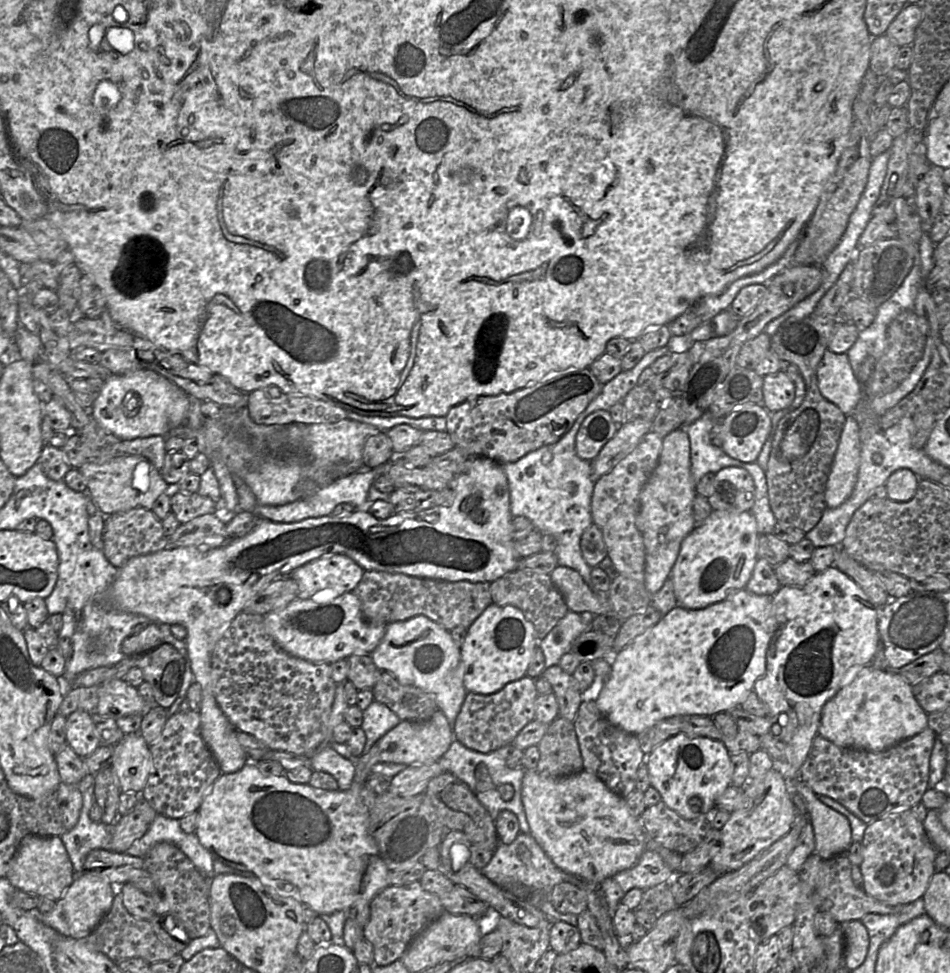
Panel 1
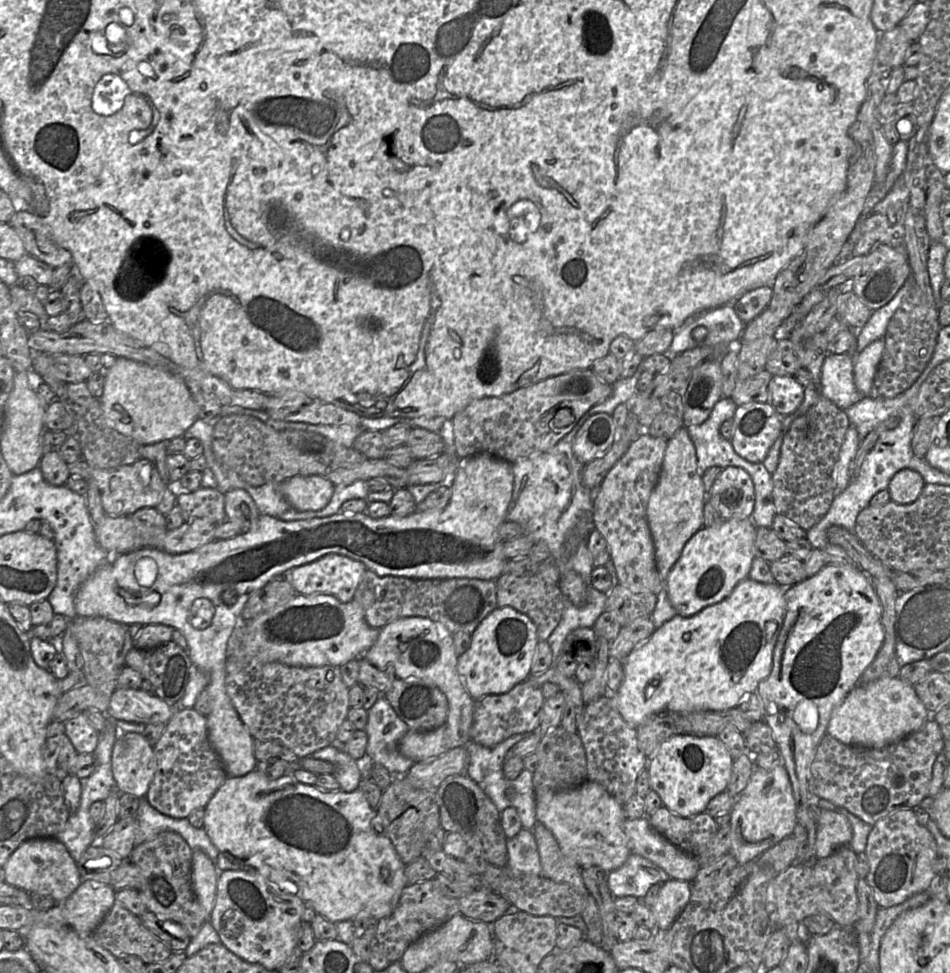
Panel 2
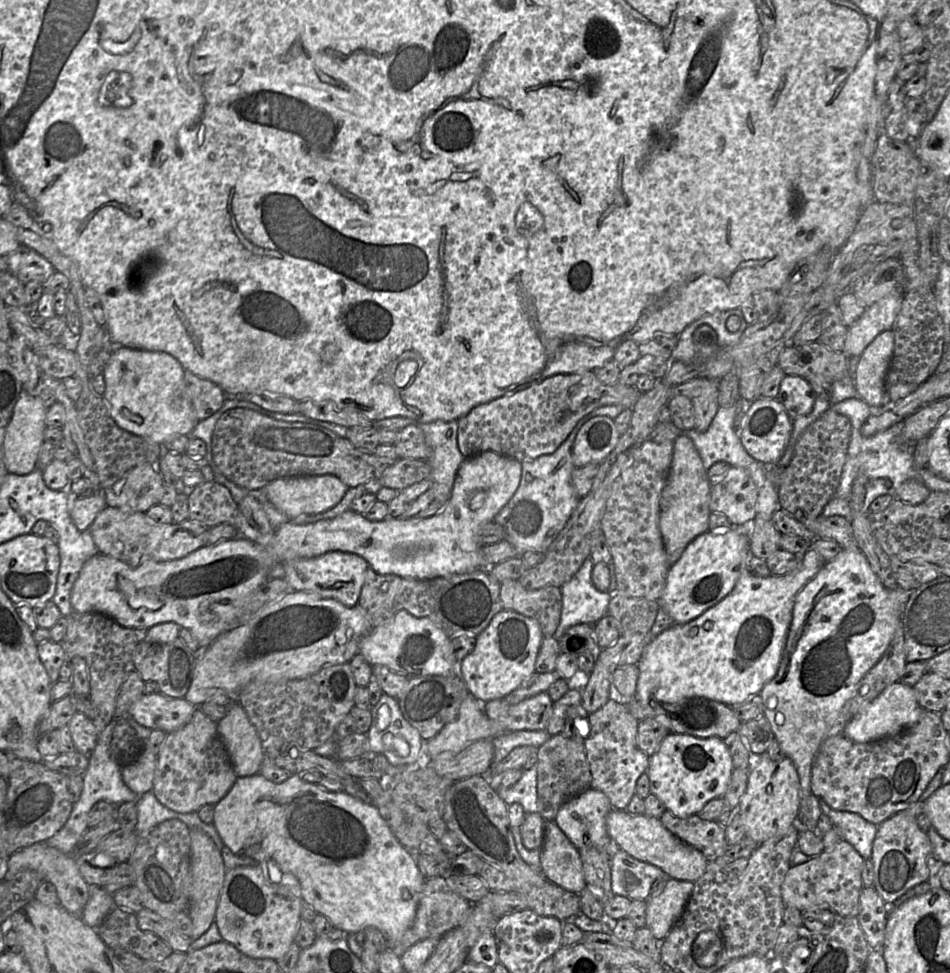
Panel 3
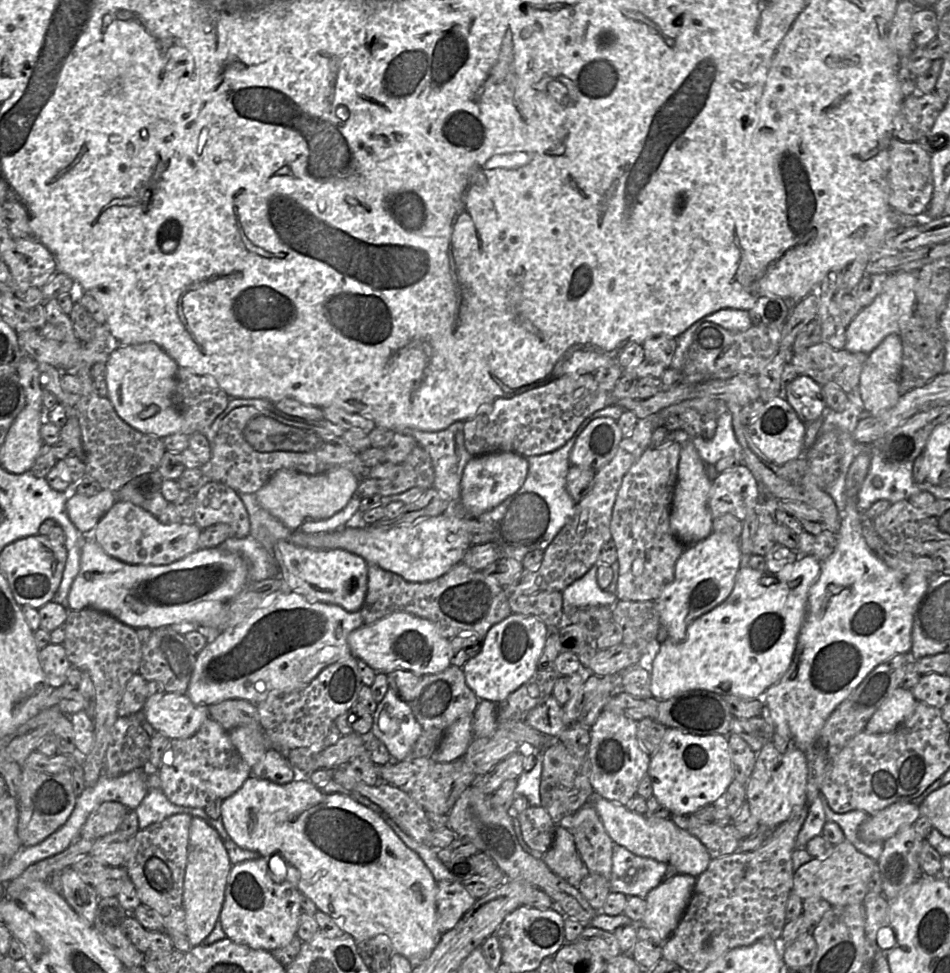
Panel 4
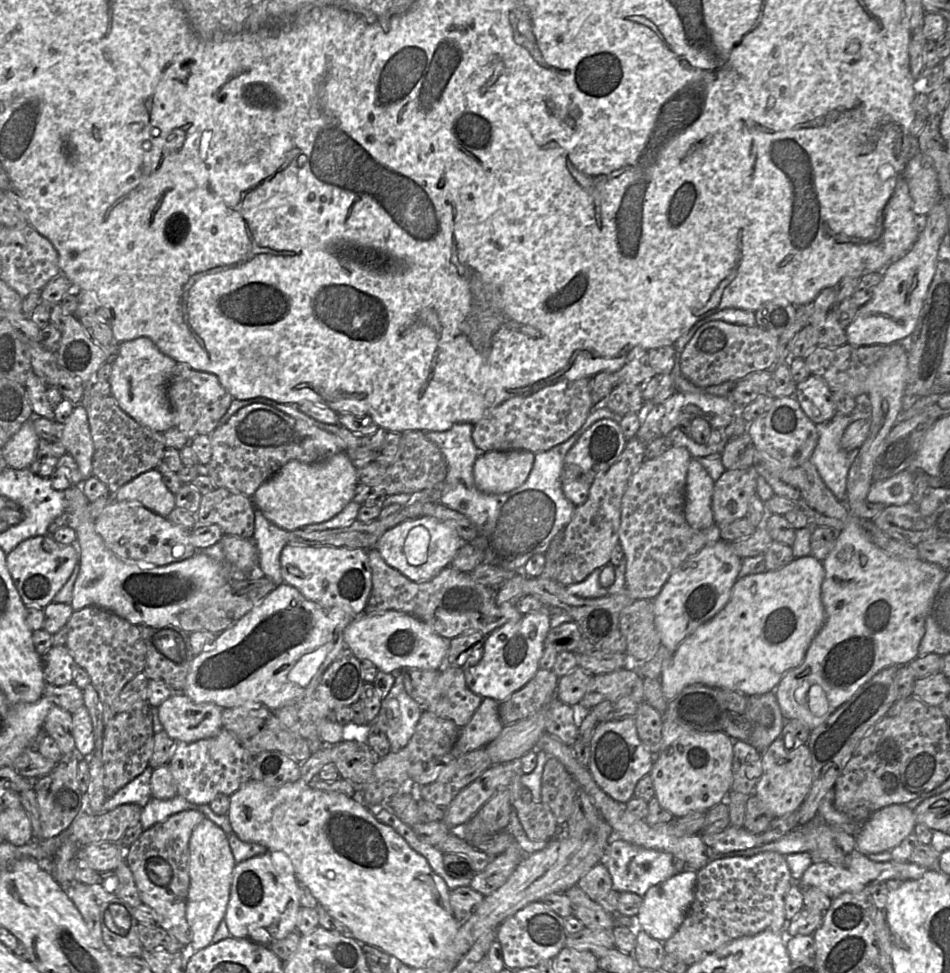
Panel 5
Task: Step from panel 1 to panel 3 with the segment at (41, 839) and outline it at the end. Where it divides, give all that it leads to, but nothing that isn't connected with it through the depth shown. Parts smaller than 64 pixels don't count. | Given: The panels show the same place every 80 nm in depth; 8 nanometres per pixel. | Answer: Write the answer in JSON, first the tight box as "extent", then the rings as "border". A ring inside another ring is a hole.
{"extent":[4,842,90,916],"border":[[[45,842],[32,844],[9,856],[8,870],[4,881],[7,883],[8,880],[25,870],[34,870],[41,875],[43,881],[52,883],[56,888],[59,904],[72,915],[81,916],[89,899],[90,885],[80,875],[72,856],[48,846]]]}

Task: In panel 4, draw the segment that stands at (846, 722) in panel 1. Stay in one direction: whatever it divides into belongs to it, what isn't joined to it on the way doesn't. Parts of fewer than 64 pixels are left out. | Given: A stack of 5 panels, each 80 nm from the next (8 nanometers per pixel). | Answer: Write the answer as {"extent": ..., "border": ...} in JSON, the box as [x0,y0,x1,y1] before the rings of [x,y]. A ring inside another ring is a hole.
{"extent":[864,687,917,734],"border":[[[898,687],[871,716],[864,732],[875,734],[895,730],[913,713],[917,702],[912,690]]]}

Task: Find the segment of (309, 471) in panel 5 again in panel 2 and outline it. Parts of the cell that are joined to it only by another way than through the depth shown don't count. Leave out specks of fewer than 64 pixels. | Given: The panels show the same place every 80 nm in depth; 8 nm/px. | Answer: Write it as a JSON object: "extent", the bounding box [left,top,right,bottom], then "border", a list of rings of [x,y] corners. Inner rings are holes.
{"extent":[281,476,335,511],"border":[[[294,476],[281,484],[281,492],[290,508],[298,511],[317,511],[330,501],[335,486],[329,480],[313,476]]]}

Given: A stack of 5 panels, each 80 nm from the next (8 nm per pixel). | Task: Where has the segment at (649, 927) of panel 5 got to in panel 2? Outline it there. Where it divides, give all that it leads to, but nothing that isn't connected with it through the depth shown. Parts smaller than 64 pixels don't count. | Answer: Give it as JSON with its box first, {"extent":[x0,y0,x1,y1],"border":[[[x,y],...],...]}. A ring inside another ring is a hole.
{"extent":[650,879,691,930],"border":[[[669,879],[662,886],[657,901],[650,909],[656,926],[669,930],[691,897],[691,882]]]}

